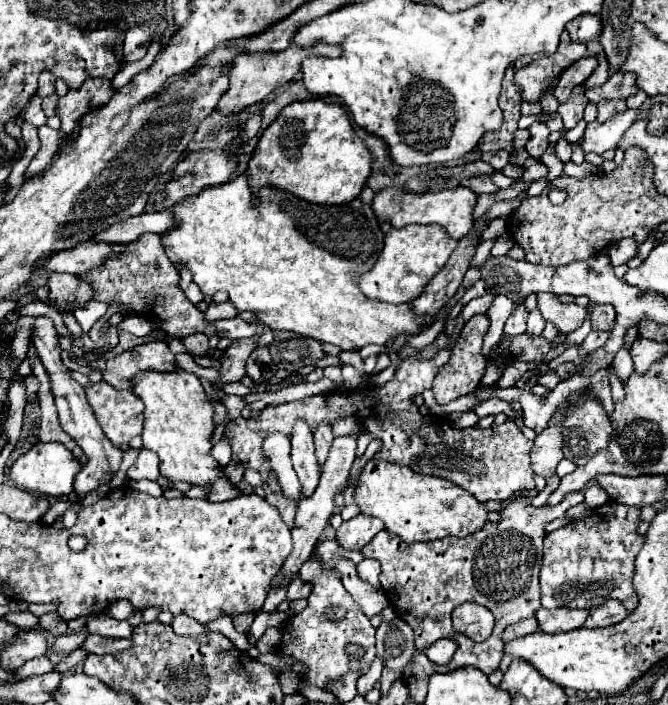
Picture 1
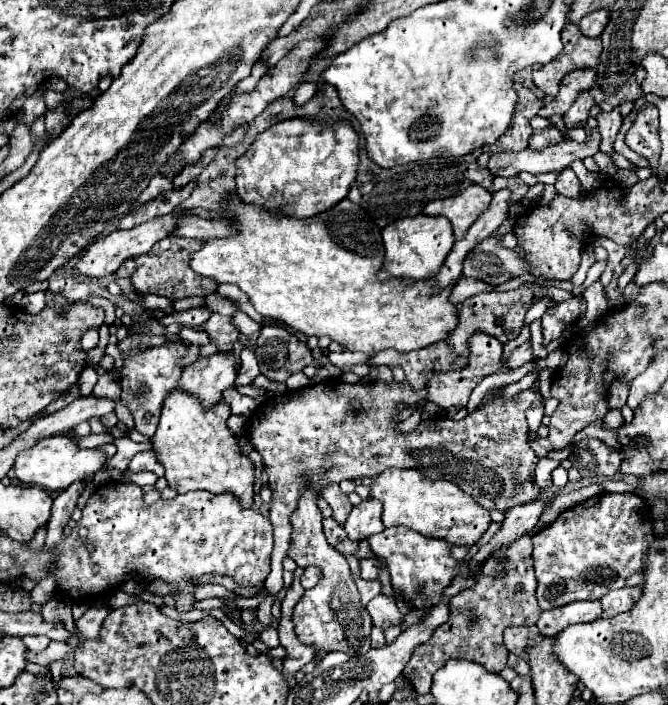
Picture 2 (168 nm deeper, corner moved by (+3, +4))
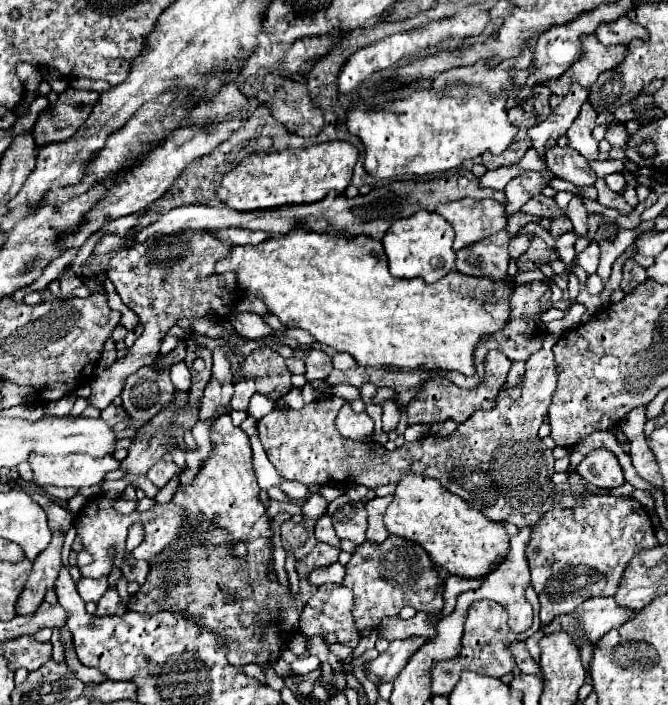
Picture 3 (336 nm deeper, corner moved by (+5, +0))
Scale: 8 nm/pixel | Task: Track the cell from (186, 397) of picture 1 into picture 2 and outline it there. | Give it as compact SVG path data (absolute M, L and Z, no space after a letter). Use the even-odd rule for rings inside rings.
M171 390L163 400L161 420L155 436L151 438L153 452L165 468L165 478L175 492L207 490L215 494L233 492L241 498L243 506L253 504L253 482L255 468L249 458L241 456L235 436L227 428L229 406L219 400L211 408L203 408L201 400L185 390Z

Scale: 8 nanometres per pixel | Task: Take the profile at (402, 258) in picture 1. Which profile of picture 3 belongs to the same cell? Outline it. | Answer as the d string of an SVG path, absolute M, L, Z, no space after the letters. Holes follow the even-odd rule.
M417 212L409 218L401 218L389 226L383 236L383 248L389 260L389 270L395 278L423 278L427 284L441 280L455 268L453 252L453 228L435 212Z

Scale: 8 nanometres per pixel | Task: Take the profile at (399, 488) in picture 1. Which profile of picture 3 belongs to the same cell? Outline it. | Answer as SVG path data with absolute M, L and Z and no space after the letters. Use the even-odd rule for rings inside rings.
M407 474L397 484L395 498L385 512L385 526L391 534L397 534L397 536L403 536L407 540L421 544L439 568L443 568L449 574L459 576L459 578L483 578L483 576L487 576L493 568L493 562L497 562L497 558L501 558L501 562L503 562L505 554L509 552L509 534L505 532L503 524L489 522L481 512L473 510L463 498L451 494L437 480L427 478L427 476Z

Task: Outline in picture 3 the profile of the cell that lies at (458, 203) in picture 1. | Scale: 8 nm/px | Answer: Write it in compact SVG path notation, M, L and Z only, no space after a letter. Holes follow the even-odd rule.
M455 200L441 204L437 210L455 230L453 250L467 248L491 234L505 230L507 218L505 208L497 200Z

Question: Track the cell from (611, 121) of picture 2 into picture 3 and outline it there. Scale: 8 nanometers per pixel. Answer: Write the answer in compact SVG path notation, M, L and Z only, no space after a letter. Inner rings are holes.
M617 124L617 126L611 126L605 134L605 138L611 142L611 158L617 158L617 160L623 160L625 162L625 168L629 172L635 172L639 170L639 166L635 162L631 162L627 156L625 156L625 148L627 148L627 142L629 142L629 134L625 130L623 124Z

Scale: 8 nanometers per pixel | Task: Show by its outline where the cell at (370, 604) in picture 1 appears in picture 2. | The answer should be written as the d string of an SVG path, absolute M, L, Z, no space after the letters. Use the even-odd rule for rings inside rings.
M383 594L375 596L369 604L367 604L367 612L373 620L375 626L379 628L387 628L391 624L399 624L403 620L403 614L399 612L399 608L395 606L395 602L391 602L389 598L385 598Z

